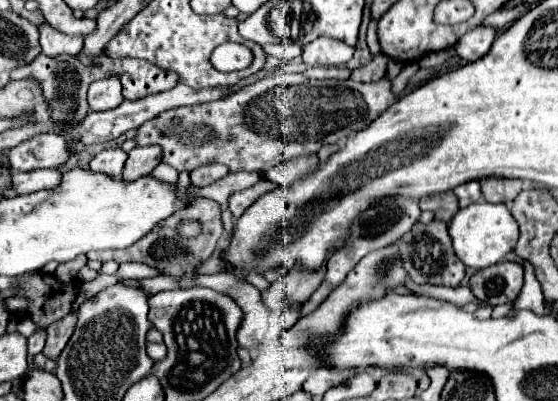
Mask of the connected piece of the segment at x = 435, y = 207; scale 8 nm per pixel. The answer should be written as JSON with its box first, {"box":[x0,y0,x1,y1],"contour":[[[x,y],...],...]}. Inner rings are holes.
{"box":[419,190,459,222],"contour":[[[447,190],[447,194],[431,194],[431,198],[419,198],[419,208],[421,210],[433,210],[437,214],[437,218],[449,222],[453,218],[453,214],[459,210],[457,198],[451,190]]]}

